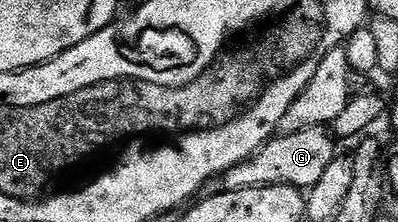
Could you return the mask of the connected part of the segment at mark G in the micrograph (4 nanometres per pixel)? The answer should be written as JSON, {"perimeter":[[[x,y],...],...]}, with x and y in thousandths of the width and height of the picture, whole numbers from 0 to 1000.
{"perimeter":[[[776,563],[769,581],[741,586],[739,599],[709,595],[688,608],[631,712],[563,779],[563,838],[573,856],[626,851],[651,833],[739,833],[759,860],[784,851],[852,689],[839,604],[819,568],[817,581],[807,563]]]}

